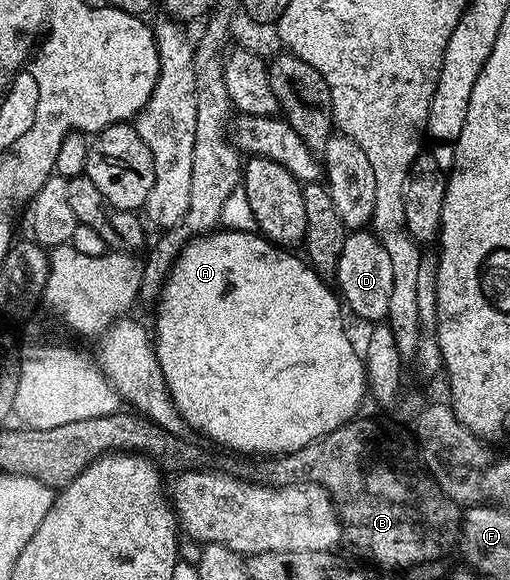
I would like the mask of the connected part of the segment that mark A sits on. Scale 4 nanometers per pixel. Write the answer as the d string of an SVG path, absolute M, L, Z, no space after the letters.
M218 228L210 233L201 235L200 238L194 238L192 242L181 250L174 261L172 268L170 268L169 275L166 277L165 285L161 289L161 295L155 303L155 310L157 310L157 334L155 330L155 349L157 352L157 359L159 360L159 368L163 368L163 380L167 380L167 388L171 392L171 400L175 404L175 408L181 413L181 418L189 426L190 431L202 434L205 438L210 438L213 442L218 442L221 446L226 446L229 450L234 450L237 454L265 454L263 456L276 456L279 454L290 454L299 448L303 448L307 444L311 444L315 440L319 440L323 436L327 436L327 432L335 432L335 428L339 428L344 422L349 422L352 418L358 417L361 406L361 401L366 401L367 385L365 382L365 360L364 357L353 347L353 342L349 339L349 334L345 331L345 318L341 315L343 311L342 303L339 301L338 295L333 294L325 287L326 279L318 274L312 266L306 264L300 257L296 258L296 253L290 252L288 249L282 248L269 241L268 238L262 236L260 233L254 231L233 231L224 228Z

